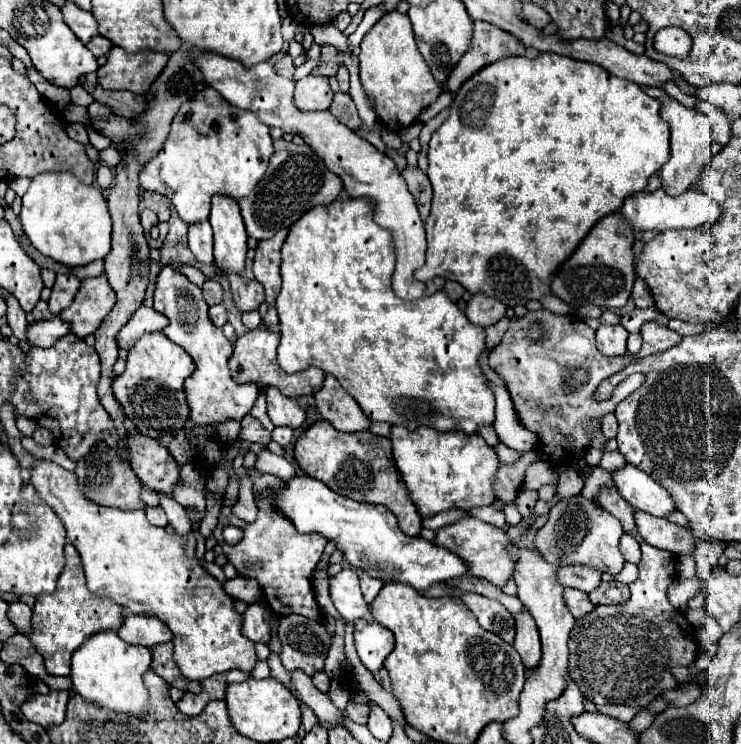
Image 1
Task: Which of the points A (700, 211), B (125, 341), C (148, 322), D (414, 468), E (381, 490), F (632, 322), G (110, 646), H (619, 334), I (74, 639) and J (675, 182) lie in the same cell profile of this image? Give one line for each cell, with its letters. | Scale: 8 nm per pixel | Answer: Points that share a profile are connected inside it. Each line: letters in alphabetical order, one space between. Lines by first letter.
A
B C
D
E
F
G
H
I
J

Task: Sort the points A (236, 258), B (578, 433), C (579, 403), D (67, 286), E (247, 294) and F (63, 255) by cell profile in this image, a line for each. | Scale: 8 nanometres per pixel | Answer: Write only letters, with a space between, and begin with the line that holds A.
A
B C
D
E
F

